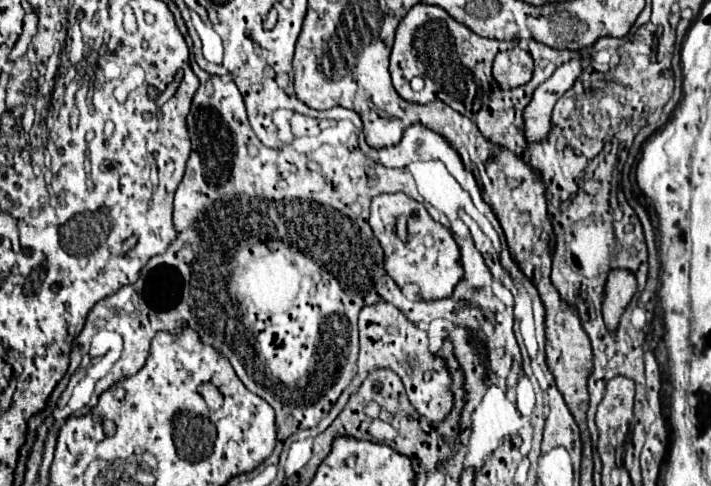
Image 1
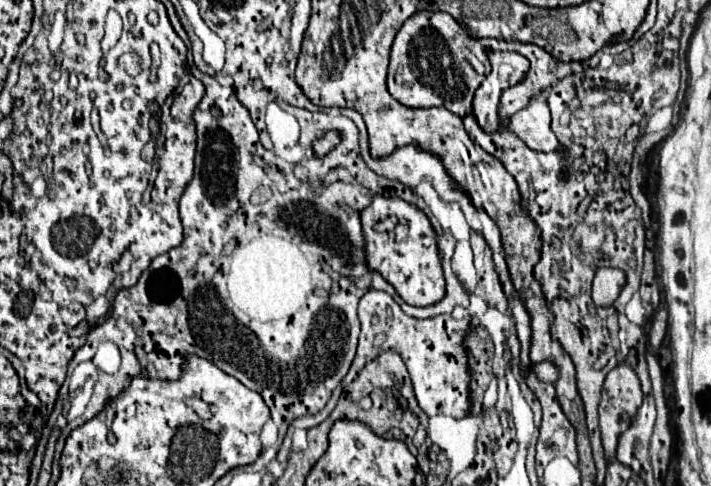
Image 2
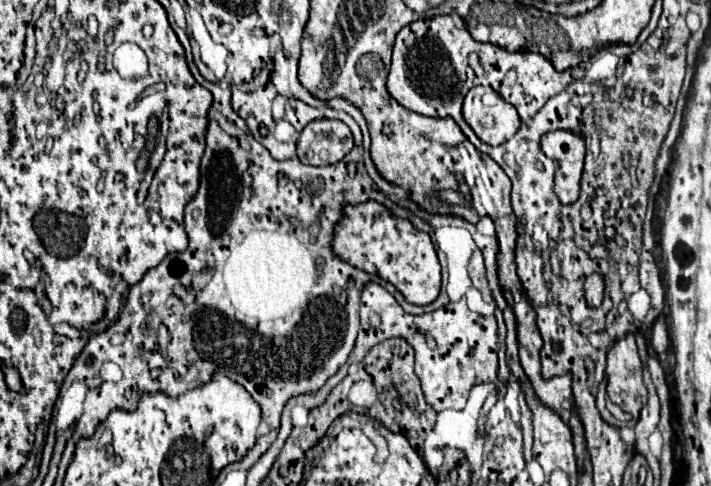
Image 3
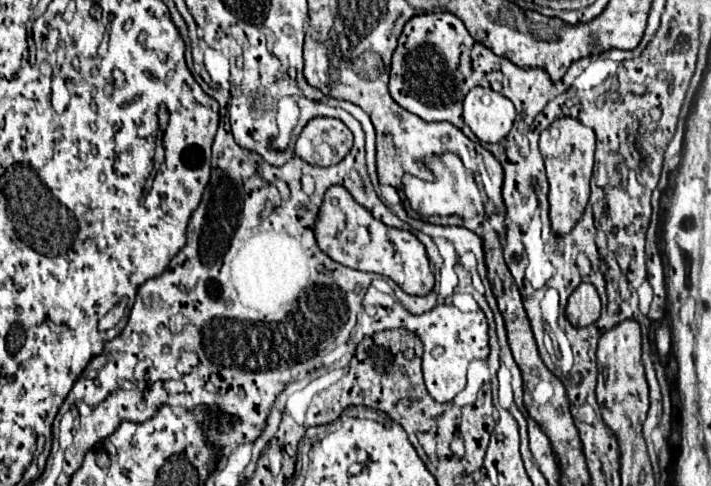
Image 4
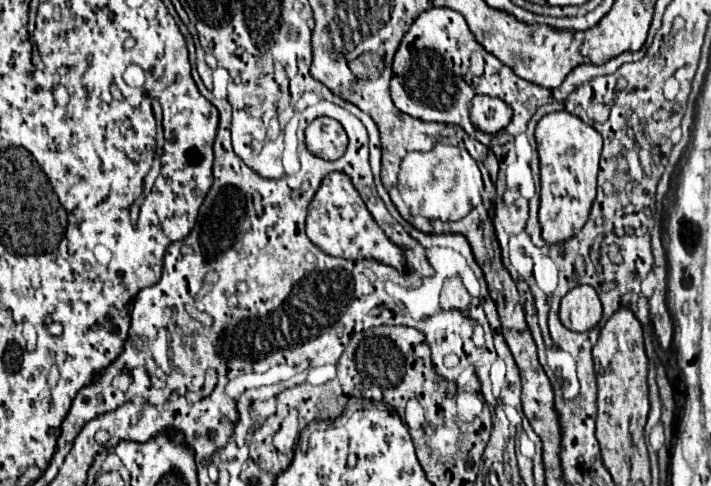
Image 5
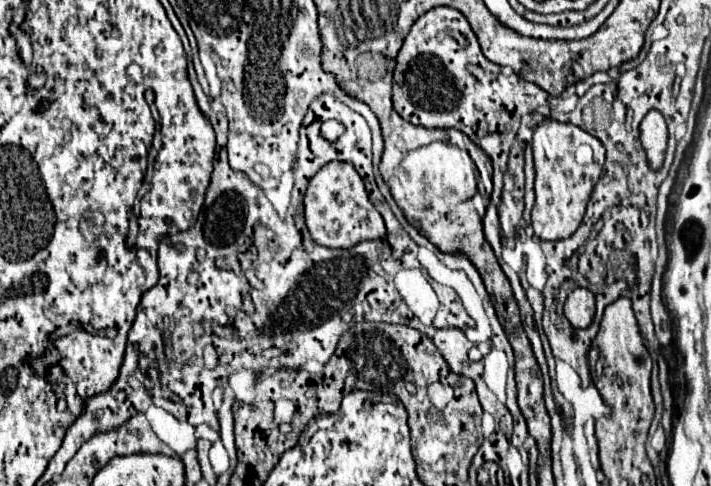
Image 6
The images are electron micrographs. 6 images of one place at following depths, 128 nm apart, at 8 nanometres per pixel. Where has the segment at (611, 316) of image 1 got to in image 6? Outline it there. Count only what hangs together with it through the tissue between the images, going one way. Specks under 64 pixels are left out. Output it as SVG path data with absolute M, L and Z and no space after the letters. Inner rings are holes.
M576 288L564 304L564 314L572 326L586 328L594 316L594 294L588 288Z

